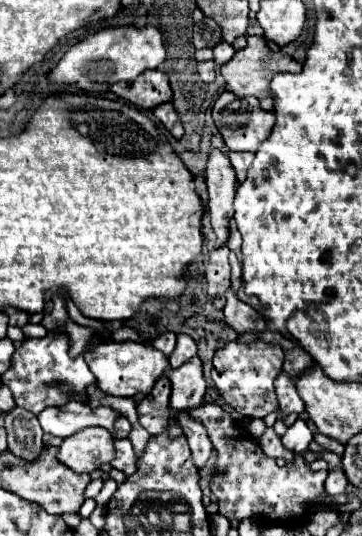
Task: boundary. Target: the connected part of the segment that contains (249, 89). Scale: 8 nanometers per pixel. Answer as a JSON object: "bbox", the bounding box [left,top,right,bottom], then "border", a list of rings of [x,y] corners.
{"bbox":[221,37,297,111],"border":[[[247,37],[247,47],[237,51],[235,57],[221,67],[221,73],[223,73],[223,79],[227,83],[227,91],[235,93],[237,97],[253,95],[253,97],[257,97],[261,101],[261,107],[265,111],[273,111],[275,109],[275,101],[273,101],[273,95],[271,95],[269,83],[271,83],[275,73],[293,71],[295,67],[297,67],[295,59],[291,59],[289,55],[285,55],[281,51],[273,51],[263,37]]]}

